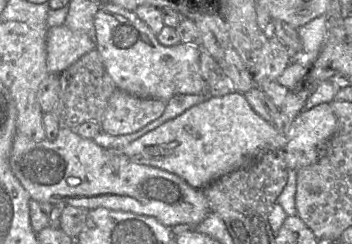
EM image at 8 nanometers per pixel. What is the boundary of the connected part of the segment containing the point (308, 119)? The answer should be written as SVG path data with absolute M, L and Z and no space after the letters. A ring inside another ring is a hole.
M328 103L301 111L286 135L287 167L298 171L315 163L323 154L336 126L336 116Z

